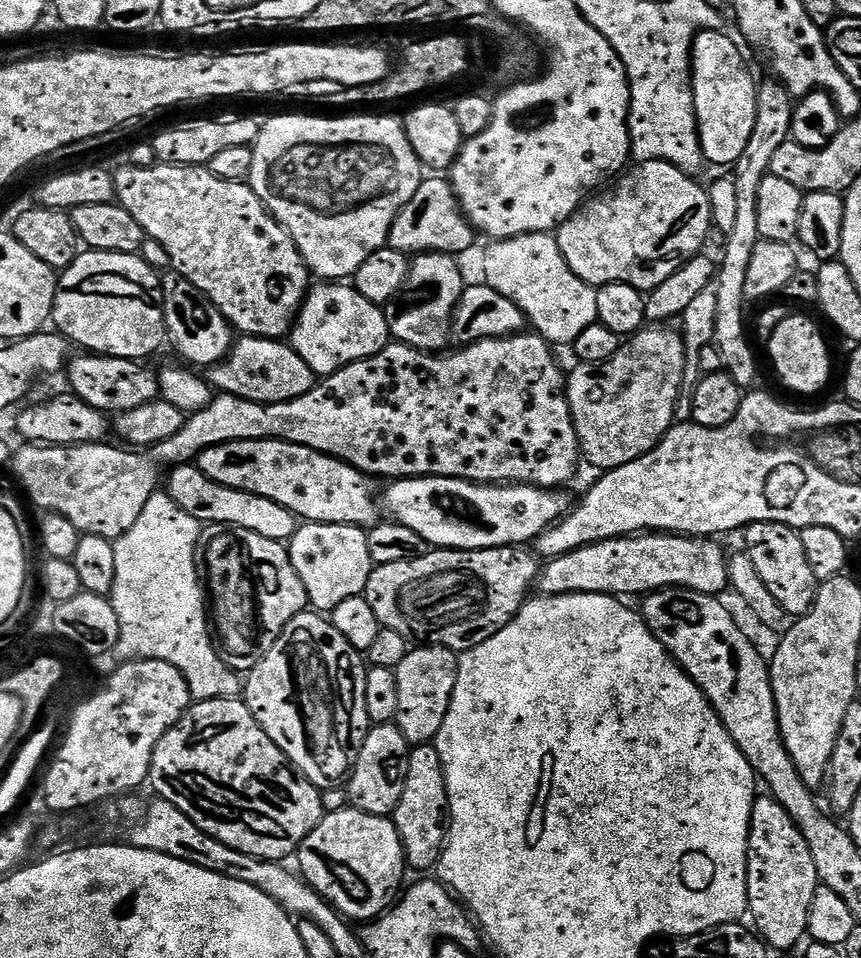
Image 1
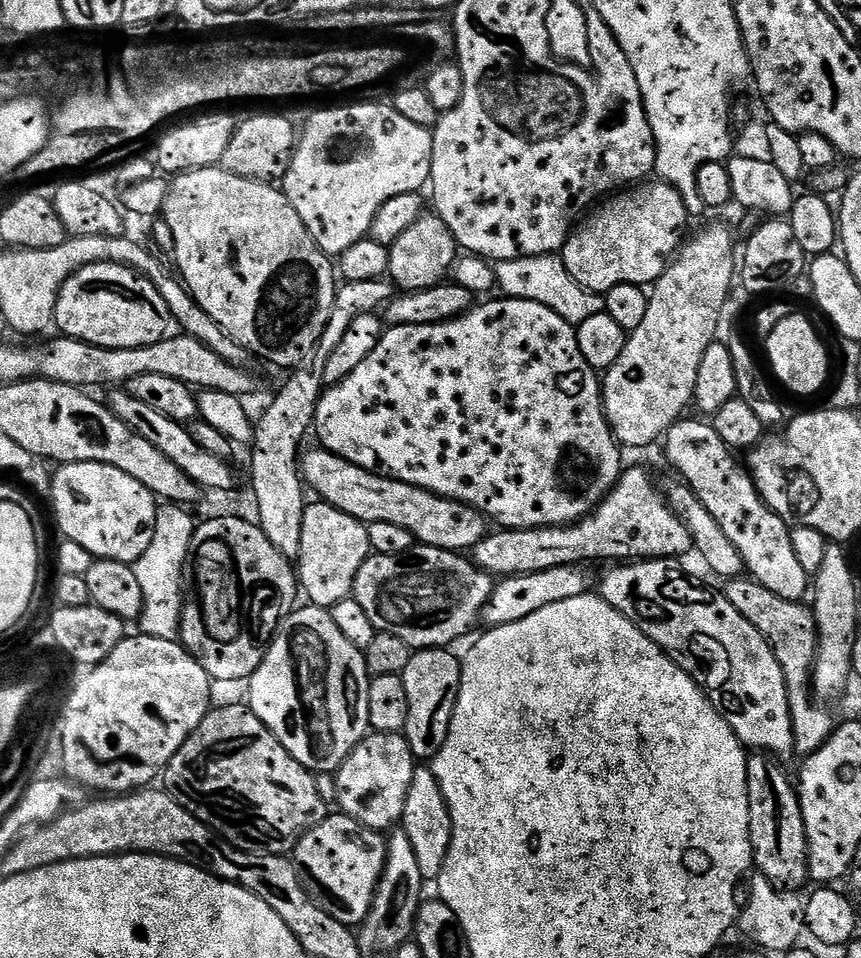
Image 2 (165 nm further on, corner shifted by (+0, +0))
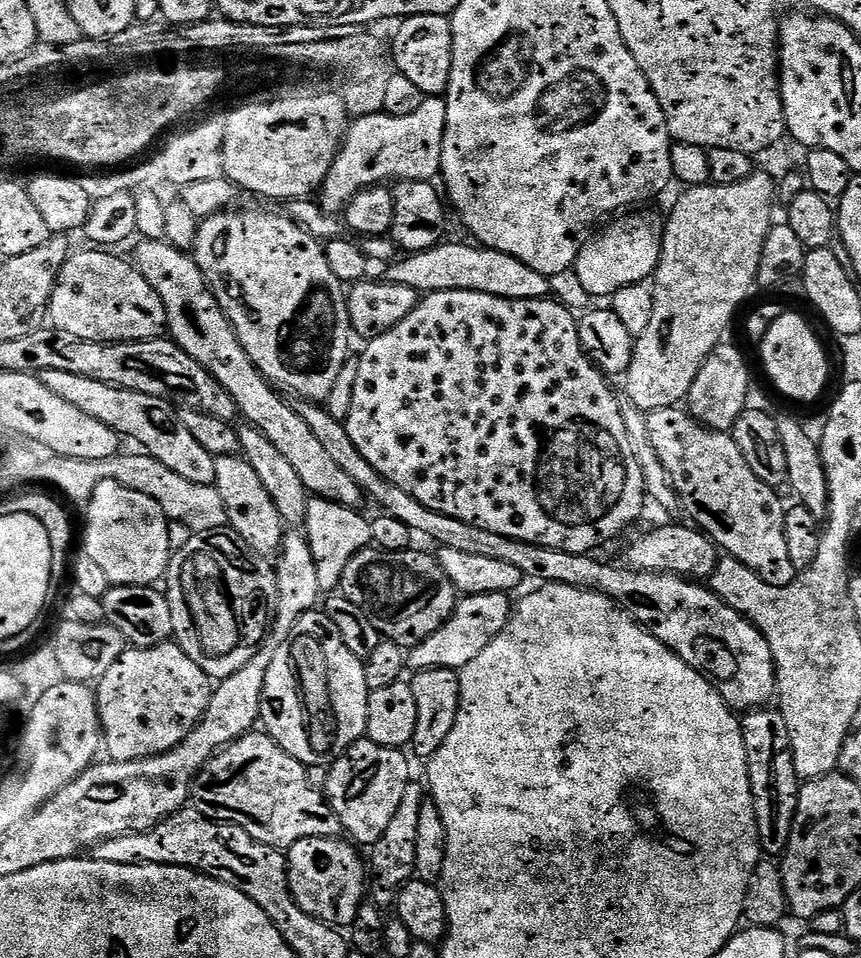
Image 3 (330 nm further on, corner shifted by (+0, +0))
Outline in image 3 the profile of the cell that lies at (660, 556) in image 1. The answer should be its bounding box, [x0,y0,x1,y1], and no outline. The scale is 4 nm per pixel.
[409,592,514,672]

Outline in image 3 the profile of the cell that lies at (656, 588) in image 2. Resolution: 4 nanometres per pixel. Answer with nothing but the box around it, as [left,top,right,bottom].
[295,400,776,710]

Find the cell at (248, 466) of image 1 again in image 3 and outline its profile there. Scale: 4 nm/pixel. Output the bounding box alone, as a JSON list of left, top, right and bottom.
[39,370,216,485]

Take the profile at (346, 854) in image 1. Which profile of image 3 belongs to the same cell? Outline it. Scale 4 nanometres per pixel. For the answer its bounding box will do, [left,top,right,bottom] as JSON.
[286,836,366,930]

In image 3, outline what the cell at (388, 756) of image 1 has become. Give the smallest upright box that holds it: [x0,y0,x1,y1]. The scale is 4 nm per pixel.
[326,738,413,845]

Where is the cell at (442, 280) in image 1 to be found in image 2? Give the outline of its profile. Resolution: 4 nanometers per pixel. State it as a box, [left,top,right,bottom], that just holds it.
[388,214,458,293]

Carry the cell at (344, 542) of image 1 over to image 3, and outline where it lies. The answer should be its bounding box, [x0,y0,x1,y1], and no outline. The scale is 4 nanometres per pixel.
[302,499,372,594]

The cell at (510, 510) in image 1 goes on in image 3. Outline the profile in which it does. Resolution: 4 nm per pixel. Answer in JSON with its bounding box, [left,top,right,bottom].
[134,238,362,508]

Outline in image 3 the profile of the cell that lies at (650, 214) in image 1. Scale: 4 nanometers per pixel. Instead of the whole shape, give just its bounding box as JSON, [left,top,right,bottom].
[574,210,666,298]

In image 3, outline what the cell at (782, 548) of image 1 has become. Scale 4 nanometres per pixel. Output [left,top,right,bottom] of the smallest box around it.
[647,406,798,586]

